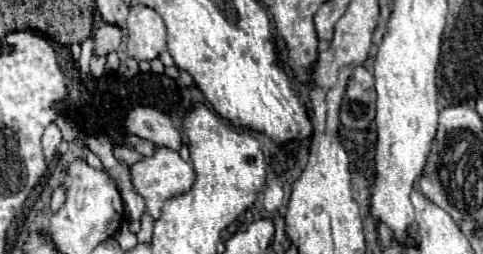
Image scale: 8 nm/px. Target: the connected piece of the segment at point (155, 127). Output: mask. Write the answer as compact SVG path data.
M152 106L132 108L124 116L124 128L128 130L128 134L136 134L158 146L168 146L172 150L180 150L182 146L182 136L174 128L172 120Z

